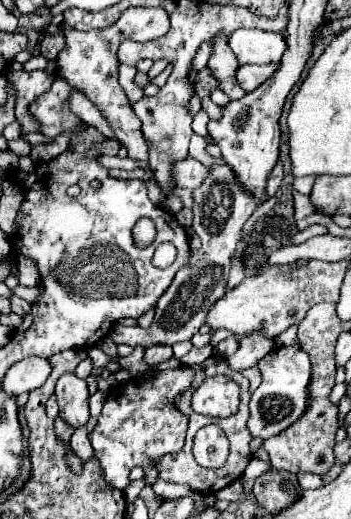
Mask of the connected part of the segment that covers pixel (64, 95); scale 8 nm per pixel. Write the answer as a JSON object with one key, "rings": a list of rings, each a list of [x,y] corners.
{"rings":[[[57,78],[51,90],[31,104],[31,114],[35,114],[35,118],[43,126],[43,134],[55,138],[57,134],[81,124],[81,120],[69,110],[71,90],[73,86],[69,86],[63,78]]]}

